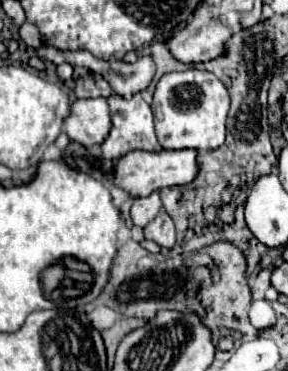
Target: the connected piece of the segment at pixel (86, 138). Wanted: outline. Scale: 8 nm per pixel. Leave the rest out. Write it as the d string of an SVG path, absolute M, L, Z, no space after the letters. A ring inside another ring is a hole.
M105 98L75 100L71 106L71 116L63 122L63 132L71 142L85 146L101 146L111 132L111 112Z

